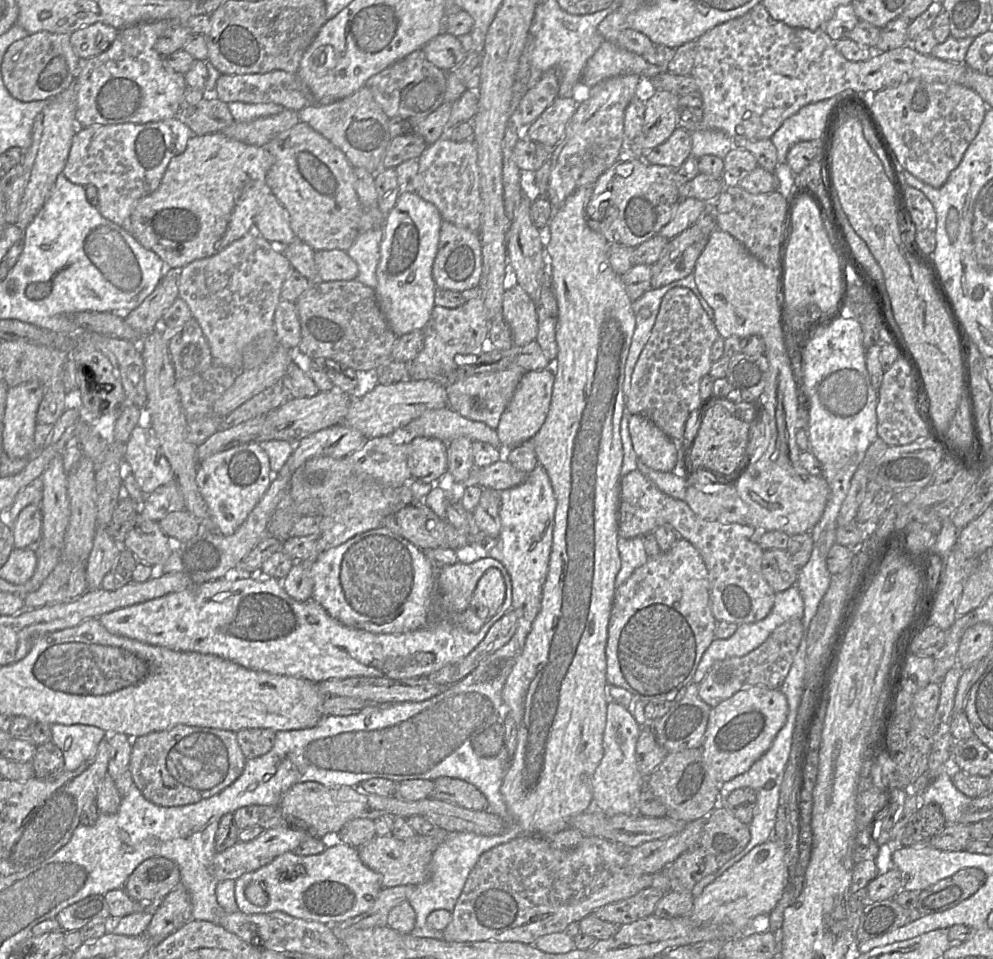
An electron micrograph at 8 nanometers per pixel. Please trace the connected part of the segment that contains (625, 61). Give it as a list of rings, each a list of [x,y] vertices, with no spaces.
[[[604,41],[588,59],[580,84],[591,88],[614,76],[637,74],[651,78],[663,72],[667,72],[667,66],[651,64],[641,55],[625,50],[614,42]]]

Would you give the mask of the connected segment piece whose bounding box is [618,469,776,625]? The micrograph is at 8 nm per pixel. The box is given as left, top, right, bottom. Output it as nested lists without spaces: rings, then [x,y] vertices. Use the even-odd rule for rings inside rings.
[[[638,469],[622,477],[618,510],[619,537],[632,539],[645,536],[664,524],[670,525],[680,538],[690,542],[704,560],[710,582],[711,610],[717,622],[725,621],[738,625],[755,623],[770,613],[776,592],[762,574],[764,550],[756,542],[757,531],[754,527],[702,519],[684,500],[660,491]]]

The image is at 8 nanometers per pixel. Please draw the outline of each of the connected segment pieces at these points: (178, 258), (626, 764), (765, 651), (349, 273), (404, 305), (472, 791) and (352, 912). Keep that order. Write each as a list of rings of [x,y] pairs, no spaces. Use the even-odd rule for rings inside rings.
[[[221,132],[203,136],[194,135],[188,140],[185,151],[171,159],[159,187],[151,194],[140,199],[135,205],[131,214],[130,233],[142,246],[155,252],[170,269],[180,270],[194,260],[210,257],[222,251],[235,240],[238,240],[254,230],[255,218],[264,204],[264,197],[271,192],[270,188],[266,184],[266,175],[274,162],[275,160],[273,155],[264,147],[249,145],[231,139]]]
[[[609,701],[603,734],[603,758],[592,777],[593,809],[605,815],[637,814],[637,803],[647,781],[639,772],[636,763],[636,745],[641,728],[630,707]]]
[[[792,619],[778,626],[763,644],[747,655],[715,662],[697,685],[699,697],[713,708],[744,688],[762,685],[768,689],[780,689],[790,671],[802,635],[802,620]]]
[[[340,249],[315,251],[314,261],[319,281],[350,281],[358,276],[357,263]]]
[[[413,192],[399,195],[382,225],[375,293],[383,315],[398,337],[422,330],[435,306],[436,284],[432,267],[438,251],[442,222],[437,207]]]
[[[439,777],[433,782],[434,788],[428,798],[449,802],[475,811],[484,811],[488,808],[488,801],[483,793],[464,780]]]
[[[333,840],[319,854],[300,856],[285,852],[261,868],[245,873],[235,881],[235,901],[245,914],[267,914],[281,911],[292,917],[326,925],[340,923],[369,910],[382,889],[379,875],[360,859],[356,848]],[[259,882],[268,896],[268,903],[259,906],[245,896],[246,887]]]

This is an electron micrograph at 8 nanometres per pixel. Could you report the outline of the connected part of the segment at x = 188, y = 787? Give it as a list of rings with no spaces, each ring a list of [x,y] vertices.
[[[177,725],[132,739],[129,771],[134,785],[148,801],[163,807],[184,806],[228,787],[241,775],[246,760],[235,732]]]

